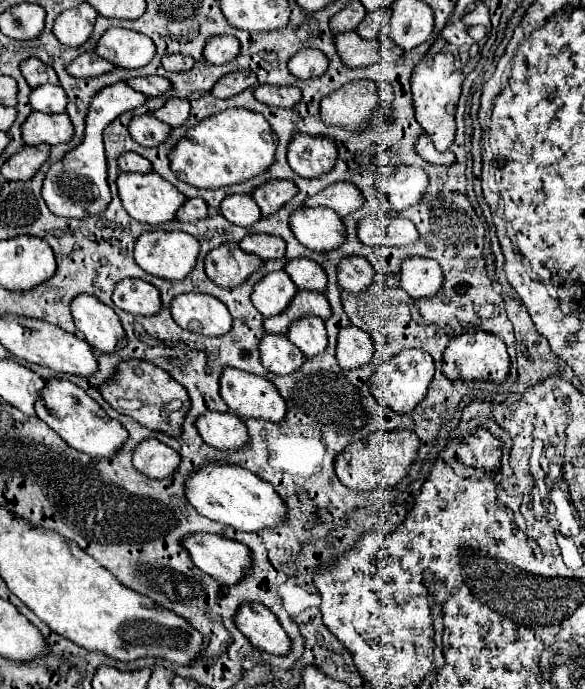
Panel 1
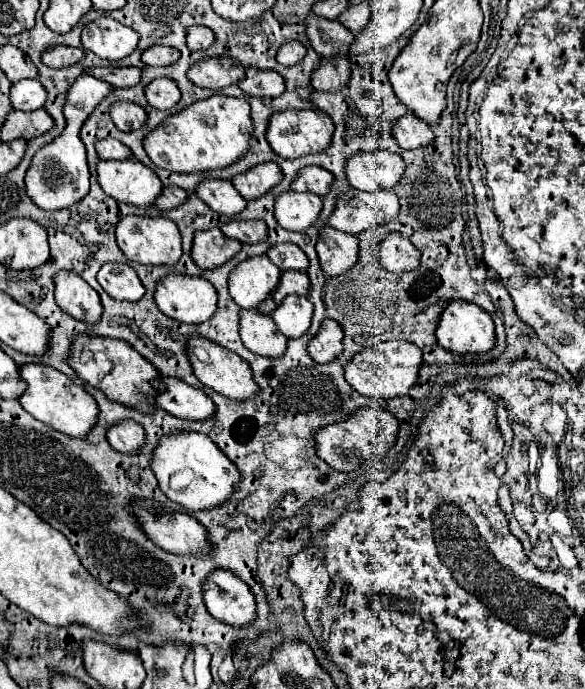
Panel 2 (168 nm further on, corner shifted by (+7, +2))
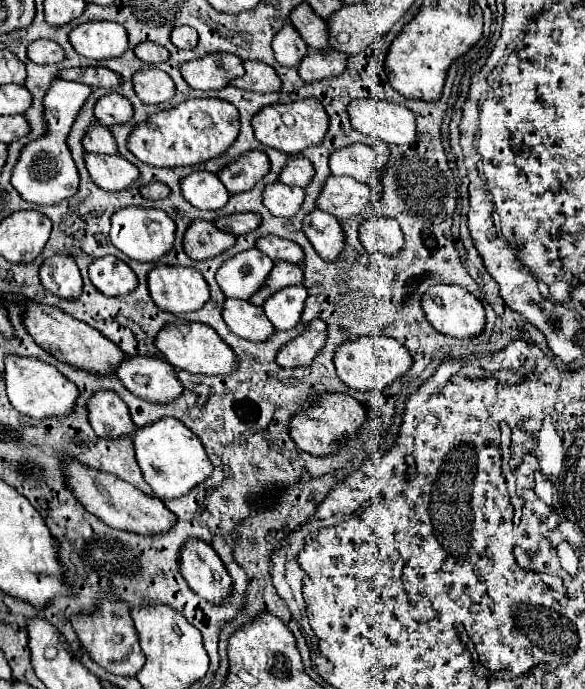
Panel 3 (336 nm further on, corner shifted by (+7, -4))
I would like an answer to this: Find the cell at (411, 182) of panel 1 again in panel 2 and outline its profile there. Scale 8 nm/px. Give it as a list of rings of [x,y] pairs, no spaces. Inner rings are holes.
[[[389,150],[361,152],[345,160],[345,174],[349,184],[357,190],[393,188],[405,174],[405,162],[399,154]]]

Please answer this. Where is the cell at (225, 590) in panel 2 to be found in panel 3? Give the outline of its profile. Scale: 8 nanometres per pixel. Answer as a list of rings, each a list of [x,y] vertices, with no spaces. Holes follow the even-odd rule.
[[[189,540],[181,552],[181,574],[191,590],[211,604],[225,604],[233,592],[233,580],[221,558],[201,540]]]

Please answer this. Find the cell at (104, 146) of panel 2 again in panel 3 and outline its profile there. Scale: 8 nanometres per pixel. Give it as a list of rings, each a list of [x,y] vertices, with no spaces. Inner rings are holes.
[[[95,124],[93,128],[89,128],[89,132],[83,138],[83,146],[85,146],[85,152],[93,152],[93,154],[117,154],[115,138],[101,124]]]

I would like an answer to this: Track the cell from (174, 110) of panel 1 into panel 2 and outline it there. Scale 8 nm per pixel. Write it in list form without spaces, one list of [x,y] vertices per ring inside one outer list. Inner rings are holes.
[[[155,78],[153,82],[149,82],[145,86],[145,98],[147,98],[149,106],[153,106],[157,110],[169,110],[179,102],[181,92],[173,80]]]

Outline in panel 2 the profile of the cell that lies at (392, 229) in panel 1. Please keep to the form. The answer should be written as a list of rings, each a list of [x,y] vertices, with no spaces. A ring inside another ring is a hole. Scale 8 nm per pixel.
[[[349,188],[337,198],[335,210],[329,216],[329,224],[341,232],[357,236],[371,224],[383,224],[397,216],[399,202],[393,190],[363,192]]]

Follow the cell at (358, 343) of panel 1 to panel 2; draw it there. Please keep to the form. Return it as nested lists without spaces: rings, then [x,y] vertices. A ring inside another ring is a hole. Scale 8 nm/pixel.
[[[325,318],[321,328],[319,328],[319,334],[315,334],[311,340],[309,340],[309,356],[317,362],[317,364],[325,364],[325,362],[331,362],[335,356],[341,354],[343,350],[343,330],[341,326],[335,322],[335,320],[329,320]]]

